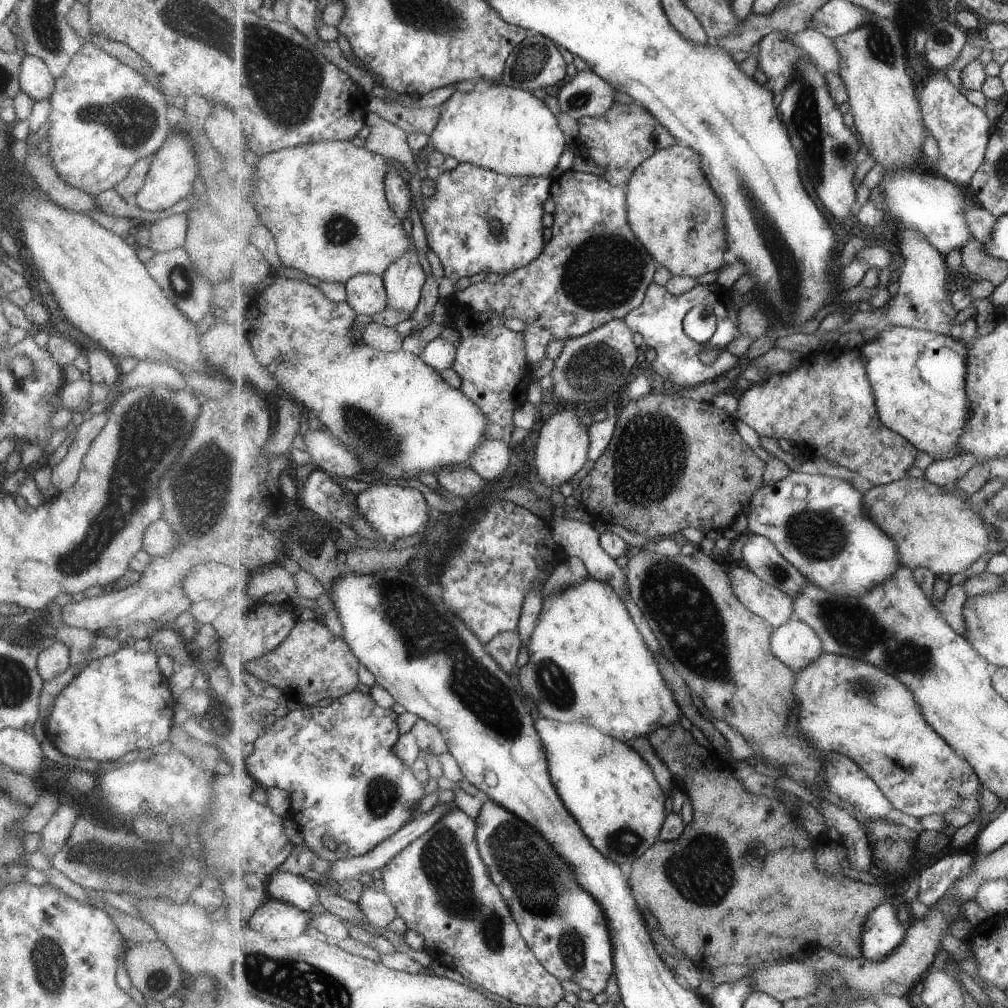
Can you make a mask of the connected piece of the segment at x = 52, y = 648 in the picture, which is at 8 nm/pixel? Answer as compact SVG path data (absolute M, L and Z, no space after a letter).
M59 640L46 644L36 659L36 670L42 681L53 679L68 667L69 648Z

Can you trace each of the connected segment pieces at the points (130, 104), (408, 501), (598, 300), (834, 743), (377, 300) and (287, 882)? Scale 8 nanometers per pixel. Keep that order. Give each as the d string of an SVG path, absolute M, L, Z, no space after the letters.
M91 42L84 43L69 60L61 76L54 80L53 91L48 97L47 152L55 174L68 186L91 196L112 189L127 176L137 160L154 154L165 142L169 133L166 113L170 107L163 96L139 72L121 64Z
M399 483L372 484L367 490L359 493L356 500L367 522L387 543L419 534L429 526L429 520L433 520L433 510L425 496L417 488L406 488Z
M565 171L554 180L551 188L551 198L557 208L553 215L552 239L546 244L543 254L527 267L499 277L495 284L481 282L457 290L456 298L463 306L475 311L493 310L501 316L526 322L527 328L522 334L529 361L535 364L547 360L547 346L553 340L581 337L613 320L624 320L646 300L647 290L653 284L659 266L631 229L627 216L627 192L627 188L611 185L599 176Z
M824 653L805 670L795 672L795 676L799 676L799 684L795 684L795 700L801 704L798 720L803 734L819 748L819 752L841 752L853 758L882 789L896 810L915 819L947 814L955 808L975 817L982 812L979 796L982 782L973 766L925 722L913 692L893 672L853 656Z
M373 273L353 276L345 284L346 302L359 316L373 317L388 309L386 285L382 276Z
M277 872L269 876L267 894L275 900L297 906L310 913L311 906L321 902L313 881L291 872Z

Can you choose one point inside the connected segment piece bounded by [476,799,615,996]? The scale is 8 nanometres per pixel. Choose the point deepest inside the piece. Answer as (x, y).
(566, 927)

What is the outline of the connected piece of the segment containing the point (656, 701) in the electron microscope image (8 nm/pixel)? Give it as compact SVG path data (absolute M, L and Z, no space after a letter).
M588 575L580 583L547 595L527 645L530 659L521 667L518 680L521 689L531 696L531 700L537 704L537 711L544 718L564 724L591 724L623 742L647 736L653 730L667 724L677 724L683 718L682 709L665 684L657 660L639 632L627 604L621 600L617 590L603 580L595 580Z

